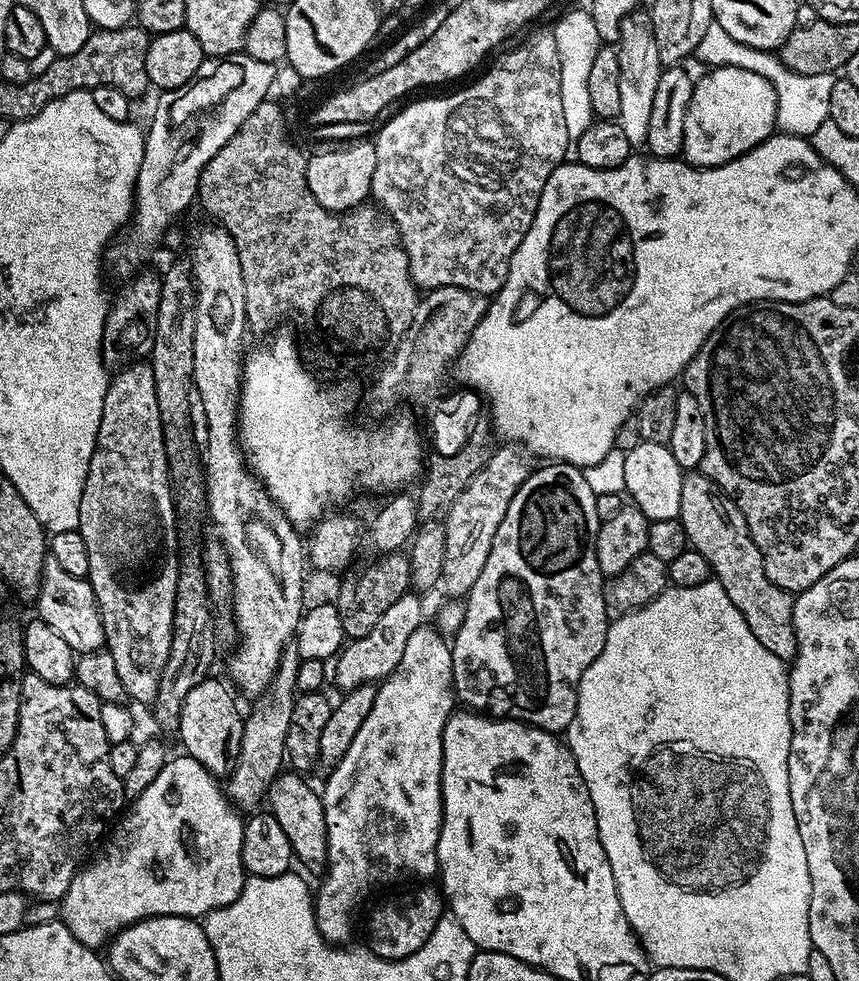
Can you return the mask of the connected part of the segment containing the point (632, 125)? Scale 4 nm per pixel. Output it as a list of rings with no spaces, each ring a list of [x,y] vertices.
[[[639,15],[629,16],[620,31],[618,66],[620,67],[619,100],[620,110],[616,120],[633,146],[646,145],[646,134],[650,127],[650,113],[654,107],[654,93],[658,91],[658,78],[662,71],[658,46],[655,45],[652,27],[647,19],[639,20]]]

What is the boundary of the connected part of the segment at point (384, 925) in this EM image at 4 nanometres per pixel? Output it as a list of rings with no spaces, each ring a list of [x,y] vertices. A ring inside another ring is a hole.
[[[420,886],[417,892],[404,892],[373,910],[368,920],[366,944],[376,956],[384,960],[401,960],[414,954],[414,950],[421,948],[426,938],[434,934],[434,926],[438,926],[440,917],[445,915],[446,901],[435,887],[428,887],[432,886]]]

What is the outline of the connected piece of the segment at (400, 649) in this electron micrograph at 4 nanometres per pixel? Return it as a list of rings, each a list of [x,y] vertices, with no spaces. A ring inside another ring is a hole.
[[[409,590],[405,596],[398,598],[382,618],[378,618],[378,623],[370,634],[362,638],[345,643],[335,657],[336,672],[334,668],[334,680],[341,690],[349,690],[360,687],[363,684],[373,684],[385,680],[389,674],[402,662],[402,654],[406,650],[406,641],[410,639],[410,634],[418,630],[425,623],[424,604],[421,597],[415,591]]]

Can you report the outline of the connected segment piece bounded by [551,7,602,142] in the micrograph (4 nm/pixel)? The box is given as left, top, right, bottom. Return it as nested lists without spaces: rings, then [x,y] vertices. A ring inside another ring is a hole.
[[[587,7],[576,8],[568,12],[557,24],[551,25],[554,42],[558,42],[558,62],[562,66],[562,118],[566,118],[566,130],[569,141],[582,138],[582,130],[594,123],[590,93],[586,86],[594,57],[602,47],[598,29],[594,27],[594,18]]]

